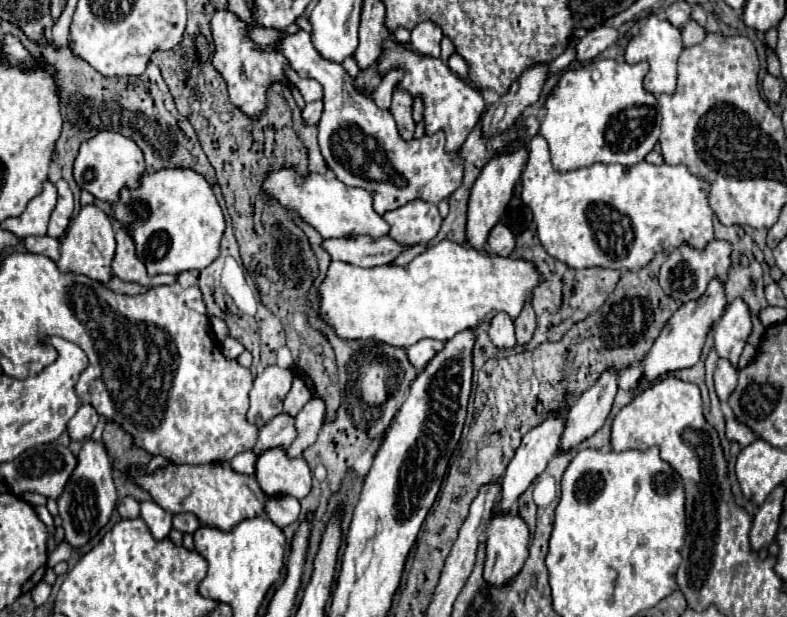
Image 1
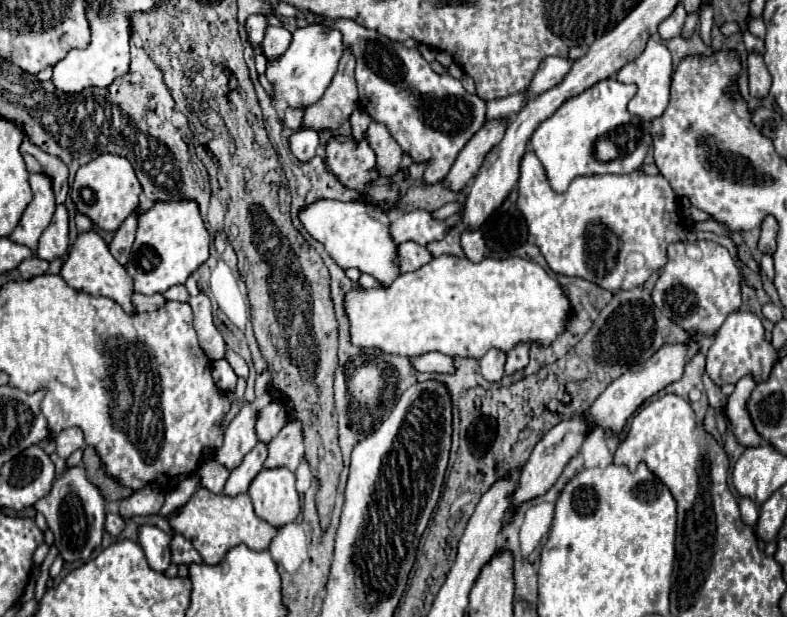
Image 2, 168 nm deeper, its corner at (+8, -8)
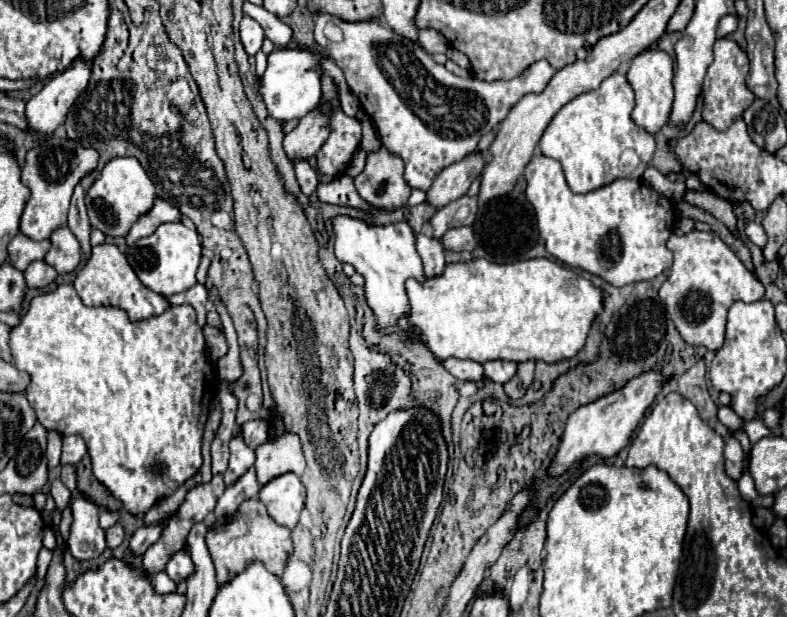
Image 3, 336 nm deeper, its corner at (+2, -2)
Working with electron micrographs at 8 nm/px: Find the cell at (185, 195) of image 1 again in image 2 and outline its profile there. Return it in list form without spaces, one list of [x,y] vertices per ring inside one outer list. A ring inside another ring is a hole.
[[[194,201],[156,203],[150,211],[138,213],[138,233],[130,251],[126,271],[134,279],[134,289],[142,295],[164,293],[174,285],[184,285],[210,251],[210,235]]]

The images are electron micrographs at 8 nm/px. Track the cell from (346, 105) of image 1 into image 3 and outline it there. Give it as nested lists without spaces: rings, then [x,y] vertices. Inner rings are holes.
[[[246,1],[244,3],[244,15],[256,19],[262,25],[266,37],[276,47],[284,47],[284,45],[288,45],[292,41],[292,29],[290,29],[290,25],[286,25],[280,17],[276,17],[270,11],[266,11],[264,7],[258,7],[258,5],[252,5],[250,1]]]

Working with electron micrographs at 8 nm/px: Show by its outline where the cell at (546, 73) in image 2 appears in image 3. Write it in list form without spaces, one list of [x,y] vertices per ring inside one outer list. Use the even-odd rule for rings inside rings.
[[[320,13],[316,17],[314,27],[316,43],[328,51],[328,55],[338,63],[338,67],[344,71],[346,83],[350,91],[358,97],[360,105],[376,125],[382,145],[388,147],[392,153],[398,153],[404,161],[404,179],[410,187],[428,191],[432,187],[432,181],[438,177],[438,173],[452,165],[454,161],[460,161],[464,155],[472,153],[478,147],[478,141],[484,133],[488,133],[492,127],[496,127],[510,109],[528,93],[542,93],[546,83],[554,77],[554,67],[542,59],[528,67],[522,75],[510,81],[492,81],[484,83],[476,77],[464,79],[454,73],[450,73],[444,65],[438,65],[432,61],[432,55],[426,53],[418,43],[402,37],[390,27],[378,25],[376,19],[366,21],[342,21],[340,17]]]

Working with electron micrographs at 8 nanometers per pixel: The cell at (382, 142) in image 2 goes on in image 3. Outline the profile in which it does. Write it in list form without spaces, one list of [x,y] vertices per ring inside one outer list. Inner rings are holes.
[[[384,145],[368,153],[368,163],[354,183],[368,205],[384,209],[406,205],[412,191],[404,179],[404,161]]]

